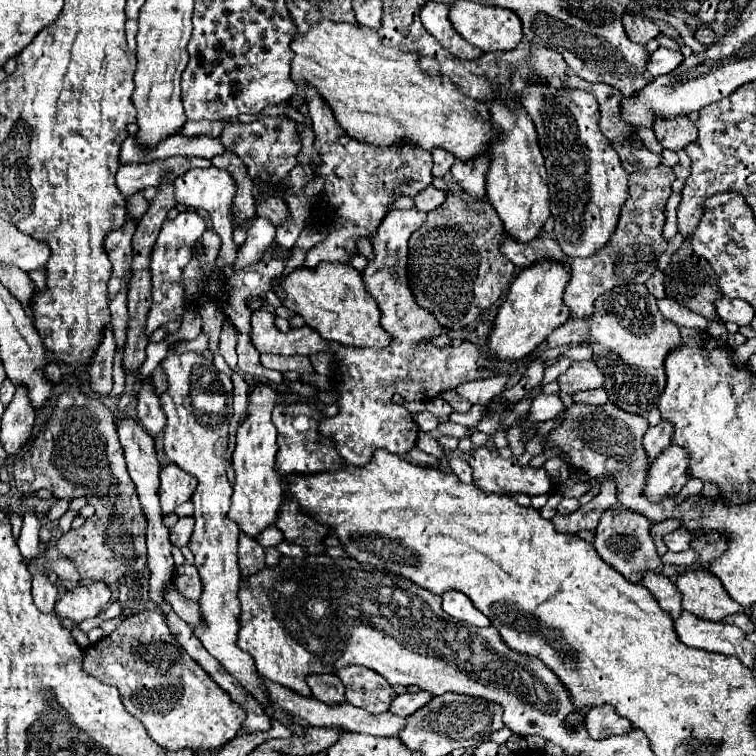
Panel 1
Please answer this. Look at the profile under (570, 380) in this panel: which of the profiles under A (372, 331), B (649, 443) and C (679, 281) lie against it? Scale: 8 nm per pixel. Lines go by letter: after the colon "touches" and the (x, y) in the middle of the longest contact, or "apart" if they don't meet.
A: apart
B: apart
C: apart

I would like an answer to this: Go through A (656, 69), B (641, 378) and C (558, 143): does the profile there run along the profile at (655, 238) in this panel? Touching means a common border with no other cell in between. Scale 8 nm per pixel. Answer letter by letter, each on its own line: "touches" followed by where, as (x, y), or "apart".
A: apart
B: touches (603, 294)
C: touches (616, 224)

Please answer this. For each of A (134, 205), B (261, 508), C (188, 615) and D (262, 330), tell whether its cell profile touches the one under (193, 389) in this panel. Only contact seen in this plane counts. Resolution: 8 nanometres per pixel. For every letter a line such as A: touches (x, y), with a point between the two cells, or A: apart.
A: apart
B: touches (228, 510)
C: touches (200, 615)
D: apart

